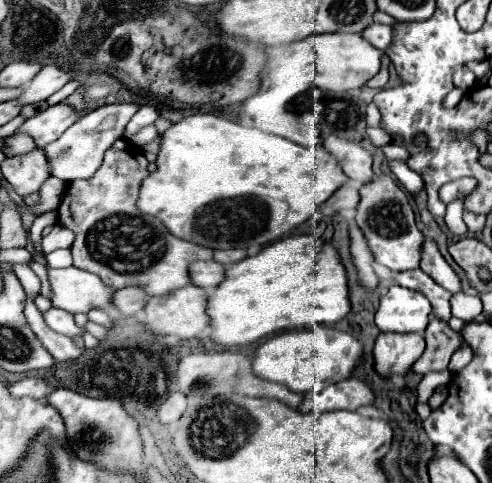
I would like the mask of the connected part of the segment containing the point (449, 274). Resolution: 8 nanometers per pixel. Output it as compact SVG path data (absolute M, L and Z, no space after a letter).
M426 241L424 245L424 259L420 263L422 271L426 275L430 275L440 287L448 289L450 293L462 293L464 289L464 283L462 279L458 277L458 273L446 263L446 259L442 257L442 253L438 251L436 243L434 241Z

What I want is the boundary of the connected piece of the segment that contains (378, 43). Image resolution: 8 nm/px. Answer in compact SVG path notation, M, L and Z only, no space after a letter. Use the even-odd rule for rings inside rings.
M372 23L370 27L364 29L364 39L368 43L372 43L376 49L386 49L392 41L392 27L390 25L380 25L380 23Z

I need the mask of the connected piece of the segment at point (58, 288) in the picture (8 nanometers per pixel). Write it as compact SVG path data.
M48 267L48 283L52 289L52 305L72 315L88 313L94 307L104 311L112 307L110 301L114 291L108 291L108 287L104 287L100 277L94 273L80 271L76 267Z

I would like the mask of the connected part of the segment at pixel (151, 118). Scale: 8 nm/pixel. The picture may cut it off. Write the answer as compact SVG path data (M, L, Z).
M144 105L144 107L140 107L138 113L136 113L136 115L130 119L130 123L126 125L124 139L130 141L142 127L152 125L156 119L158 119L158 111L156 111L156 107L152 107L152 105Z

